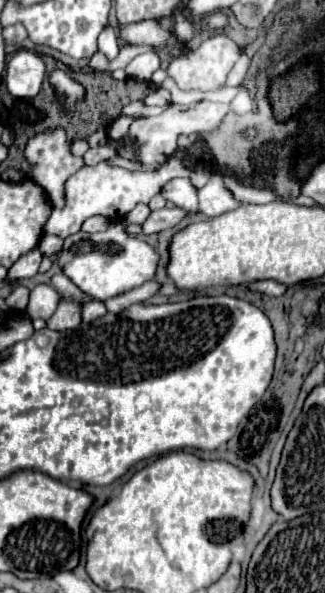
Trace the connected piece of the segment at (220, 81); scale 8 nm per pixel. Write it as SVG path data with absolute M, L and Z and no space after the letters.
M216 33L212 37L208 37L206 41L202 41L194 51L188 51L184 55L178 55L176 59L172 59L170 67L168 67L168 75L176 81L176 85L184 91L190 89L200 89L200 91L216 91L224 85L226 75L230 73L230 69L234 67L234 63L240 59L240 49L238 45L222 33Z

